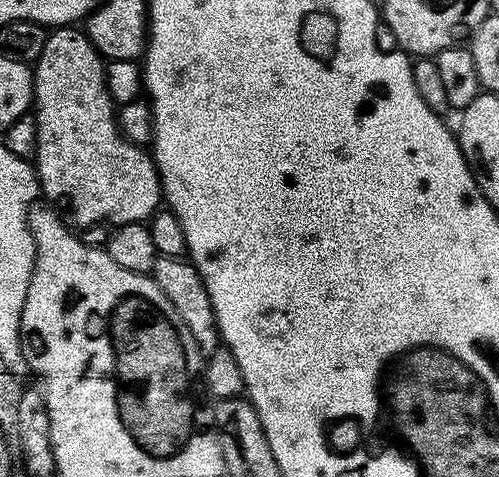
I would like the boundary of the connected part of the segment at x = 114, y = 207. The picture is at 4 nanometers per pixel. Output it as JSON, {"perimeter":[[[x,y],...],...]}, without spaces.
{"perimeter":[[[60,26],[48,32],[48,40],[40,49],[33,69],[32,115],[38,126],[34,167],[41,193],[51,203],[62,204],[71,218],[71,225],[81,231],[81,240],[95,245],[104,238],[104,230],[98,226],[113,228],[143,223],[155,215],[162,202],[155,159],[143,147],[130,143],[120,133],[115,118],[116,108],[106,90],[104,65],[103,57],[79,27]]]}

